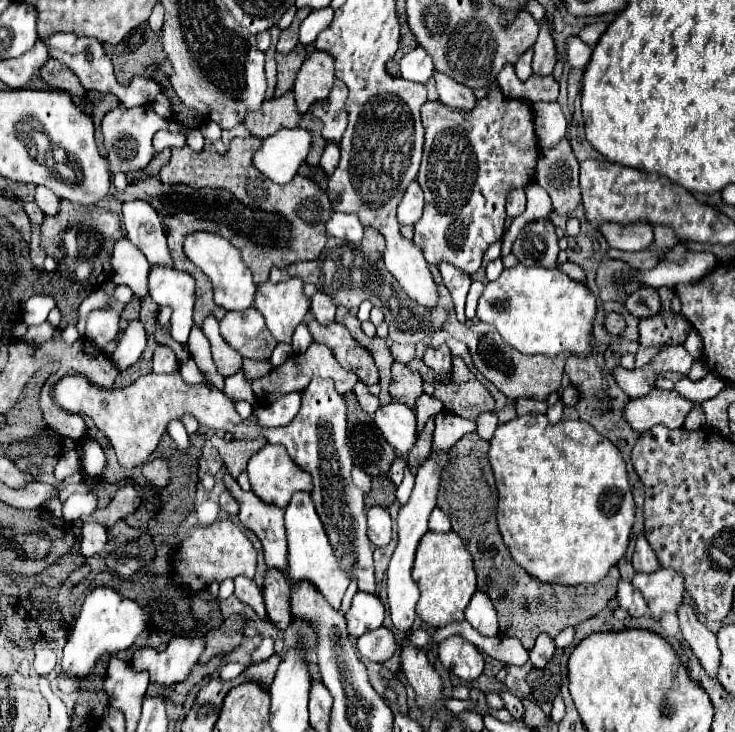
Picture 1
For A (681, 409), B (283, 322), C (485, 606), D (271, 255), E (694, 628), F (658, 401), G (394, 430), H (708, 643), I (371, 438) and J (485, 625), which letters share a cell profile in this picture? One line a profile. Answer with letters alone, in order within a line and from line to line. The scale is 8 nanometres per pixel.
A F
B
C J
D
E H
G
I

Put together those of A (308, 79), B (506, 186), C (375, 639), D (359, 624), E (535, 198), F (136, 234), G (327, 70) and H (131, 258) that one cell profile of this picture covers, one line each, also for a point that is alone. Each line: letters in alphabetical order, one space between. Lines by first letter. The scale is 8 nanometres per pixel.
A G
B
C
D
E
F
H

